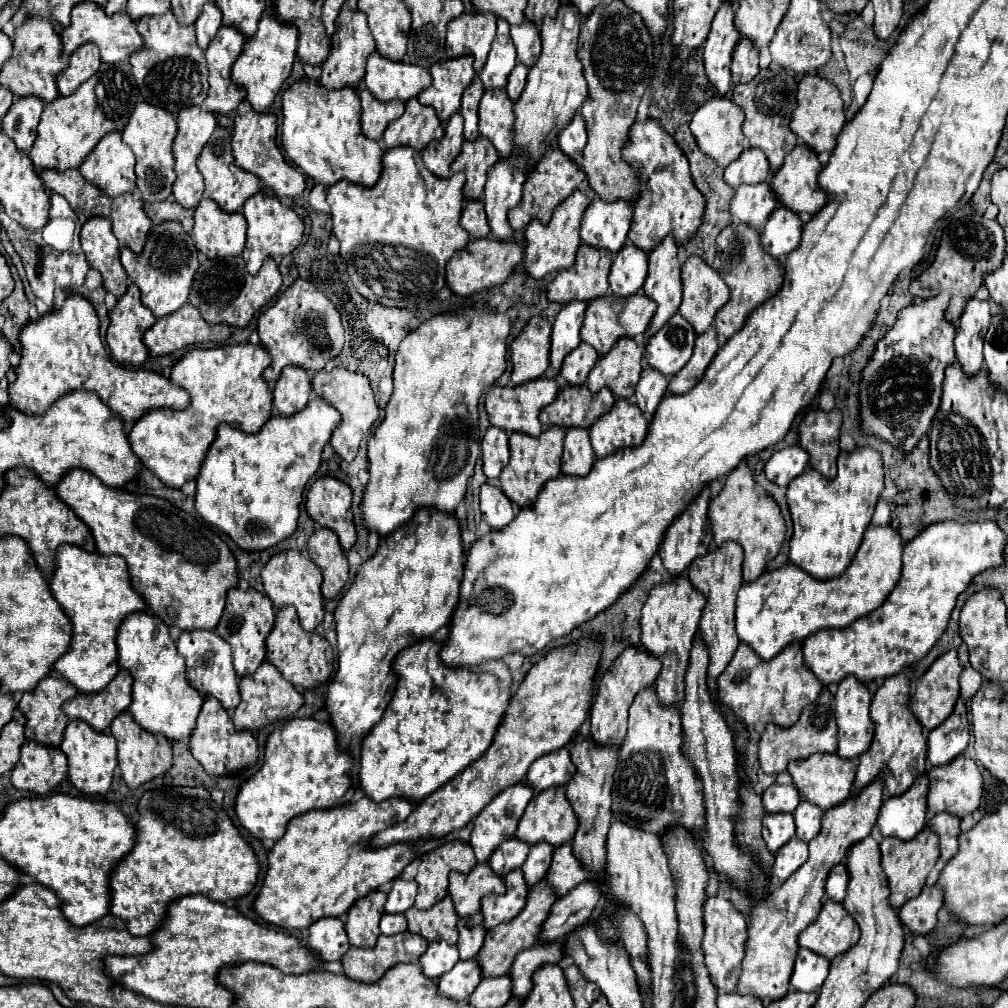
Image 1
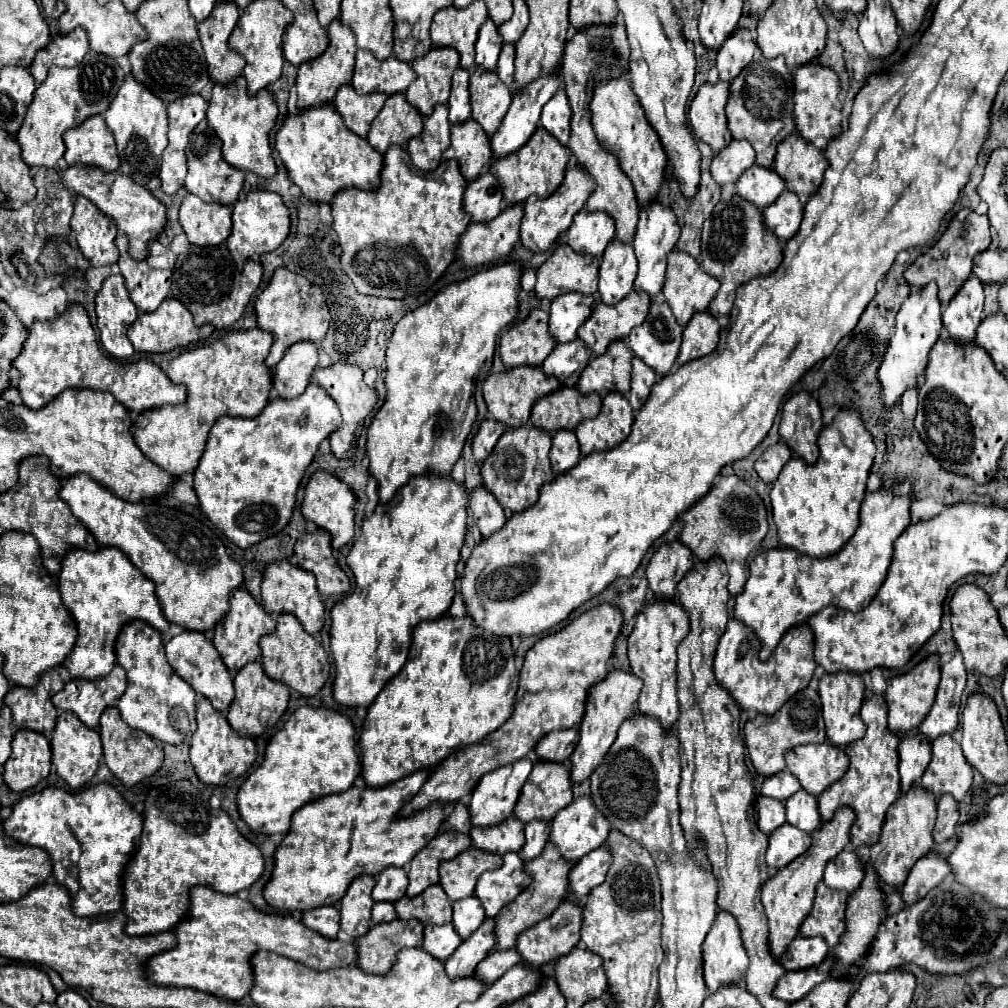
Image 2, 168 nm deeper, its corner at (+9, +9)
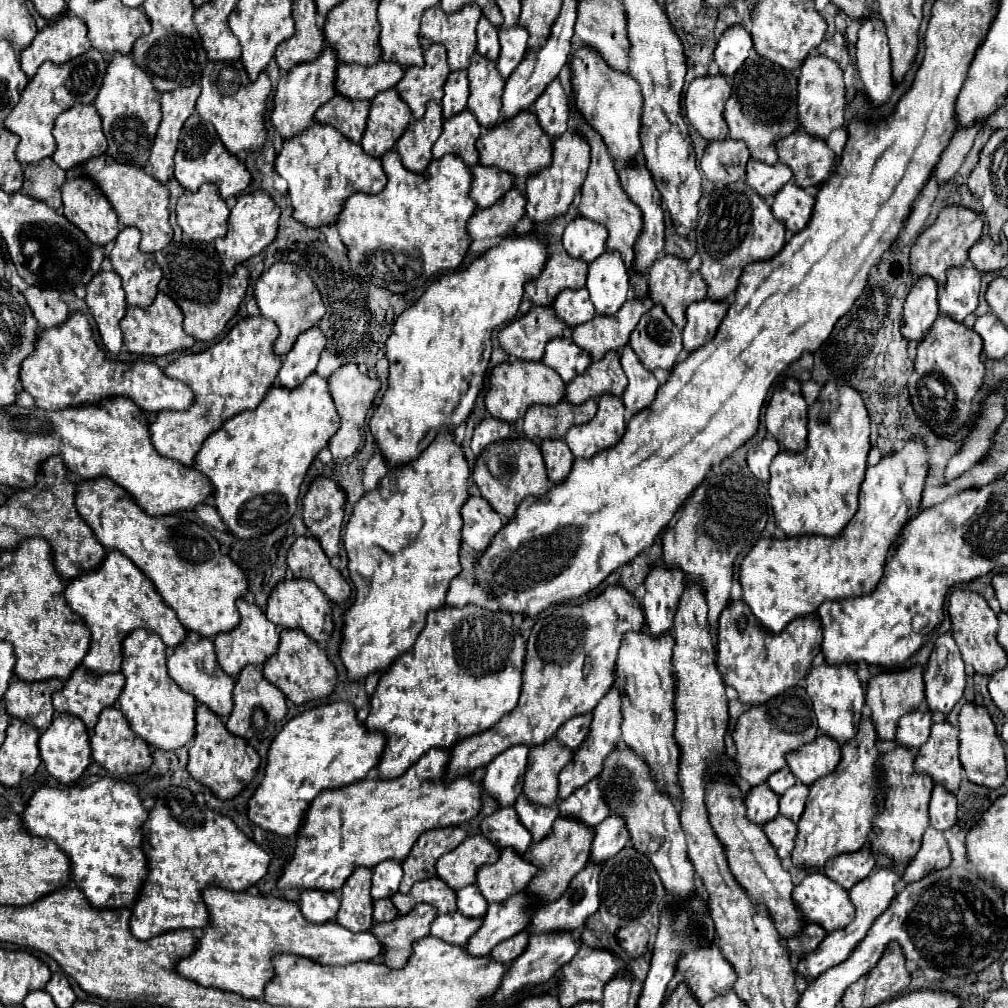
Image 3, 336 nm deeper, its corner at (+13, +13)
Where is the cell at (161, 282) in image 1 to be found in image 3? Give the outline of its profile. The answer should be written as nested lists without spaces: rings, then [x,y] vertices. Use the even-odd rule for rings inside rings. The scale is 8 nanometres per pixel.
[[[135,227],[122,229],[114,241],[110,261],[113,270],[122,277],[128,305],[144,309],[156,299],[163,274],[152,253],[141,253],[140,240],[141,233]]]

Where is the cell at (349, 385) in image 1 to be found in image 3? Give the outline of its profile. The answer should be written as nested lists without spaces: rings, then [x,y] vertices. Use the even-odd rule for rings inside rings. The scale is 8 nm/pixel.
[[[346,363],[342,365],[334,375],[328,377],[328,387],[330,387],[330,393],[332,393],[332,399],[336,403],[336,409],[338,409],[338,415],[342,419],[342,425],[338,429],[338,433],[330,439],[328,447],[334,455],[334,463],[350,463],[352,457],[362,449],[364,445],[364,439],[362,439],[362,427],[364,427],[364,421],[366,421],[366,415],[368,415],[368,409],[370,405],[374,403],[374,397],[380,389],[380,381],[376,377],[370,377],[366,373],[362,373],[358,369],[356,363]]]

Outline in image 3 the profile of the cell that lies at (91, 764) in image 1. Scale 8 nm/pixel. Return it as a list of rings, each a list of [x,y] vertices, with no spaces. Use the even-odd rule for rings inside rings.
[[[58,713],[54,717],[52,725],[40,735],[38,747],[40,747],[40,757],[46,765],[46,771],[64,785],[74,783],[84,773],[84,769],[90,765],[90,753],[92,753],[90,735],[88,735],[86,725],[82,723],[82,719],[78,719],[74,715]]]

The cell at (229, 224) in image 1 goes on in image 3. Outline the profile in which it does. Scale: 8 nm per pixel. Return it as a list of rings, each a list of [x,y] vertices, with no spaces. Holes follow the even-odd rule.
[[[202,185],[196,193],[180,195],[176,205],[178,225],[192,241],[212,243],[226,235],[228,213],[226,201],[218,195],[218,189],[210,185]]]

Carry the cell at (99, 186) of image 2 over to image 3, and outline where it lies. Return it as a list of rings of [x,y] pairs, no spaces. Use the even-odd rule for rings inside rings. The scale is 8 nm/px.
[[[108,155],[94,157],[82,165],[82,175],[88,177],[112,203],[120,223],[126,227],[136,227],[142,233],[140,251],[154,253],[158,249],[164,249],[172,241],[172,227],[168,223],[168,191],[162,183],[154,181],[150,175],[146,175],[144,169],[130,167],[130,165],[118,165],[110,161]]]

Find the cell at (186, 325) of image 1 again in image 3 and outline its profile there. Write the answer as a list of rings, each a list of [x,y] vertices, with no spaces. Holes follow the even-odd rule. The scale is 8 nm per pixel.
[[[158,293],[154,303],[150,307],[146,307],[146,309],[128,307],[124,319],[120,321],[120,327],[122,327],[122,333],[124,333],[124,347],[130,353],[152,355],[152,357],[166,355],[166,353],[178,351],[178,349],[188,349],[188,347],[192,347],[196,343],[196,339],[192,335],[184,333],[182,319],[184,319],[184,315],[182,315],[180,307],[164,293]]]

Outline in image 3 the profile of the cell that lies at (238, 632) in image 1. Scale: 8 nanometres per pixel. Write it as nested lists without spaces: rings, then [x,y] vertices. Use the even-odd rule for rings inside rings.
[[[238,599],[236,607],[240,611],[240,623],[238,627],[234,627],[228,633],[218,633],[214,637],[214,647],[216,647],[216,657],[220,667],[230,675],[236,677],[244,665],[252,663],[252,665],[262,665],[270,655],[276,653],[278,649],[278,627],[274,627],[274,623],[270,623],[264,615],[264,611],[256,605],[256,603],[248,603],[246,599]]]

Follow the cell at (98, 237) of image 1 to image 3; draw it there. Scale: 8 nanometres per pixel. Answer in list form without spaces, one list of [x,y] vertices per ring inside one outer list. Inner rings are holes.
[[[76,177],[62,187],[64,217],[76,225],[90,243],[106,247],[118,235],[118,217],[100,189],[88,177]]]

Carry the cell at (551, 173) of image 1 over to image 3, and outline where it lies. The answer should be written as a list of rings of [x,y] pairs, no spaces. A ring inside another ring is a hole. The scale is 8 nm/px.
[[[522,111],[514,119],[496,125],[476,143],[480,153],[480,163],[496,165],[498,169],[510,173],[514,179],[526,179],[534,173],[550,167],[552,163],[552,139],[542,131],[536,115],[532,111]]]

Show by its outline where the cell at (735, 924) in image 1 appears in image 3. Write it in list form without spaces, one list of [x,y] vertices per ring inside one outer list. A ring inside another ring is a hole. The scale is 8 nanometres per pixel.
[[[706,943],[706,947],[700,947],[698,951],[692,951],[690,955],[684,955],[678,961],[676,973],[672,981],[668,983],[666,997],[670,991],[682,981],[688,979],[688,985],[700,1005],[708,1003],[710,999],[728,993],[734,987],[734,967],[726,963],[726,957],[722,955],[722,949],[718,943]]]

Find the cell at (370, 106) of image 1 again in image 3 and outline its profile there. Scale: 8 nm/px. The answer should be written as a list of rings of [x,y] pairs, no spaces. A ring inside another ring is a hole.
[[[334,95],[328,103],[324,103],[316,111],[316,121],[330,123],[350,141],[358,143],[362,139],[362,133],[366,127],[368,109],[370,109],[370,101],[366,101],[366,99],[352,101],[342,95]]]

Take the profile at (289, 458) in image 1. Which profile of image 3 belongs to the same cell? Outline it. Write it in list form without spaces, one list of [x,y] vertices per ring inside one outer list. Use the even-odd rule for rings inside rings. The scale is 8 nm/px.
[[[316,373],[306,377],[306,381],[296,389],[286,389],[282,385],[270,387],[264,401],[256,409],[242,411],[228,419],[226,423],[222,423],[222,427],[204,441],[202,449],[196,455],[194,465],[214,485],[212,501],[218,515],[226,523],[228,533],[232,533],[238,539],[252,539],[262,537],[276,529],[278,525],[286,523],[296,511],[300,485],[312,459],[318,455],[320,449],[328,445],[328,439],[338,429],[340,417],[330,397],[328,383],[324,377],[318,377]]]

